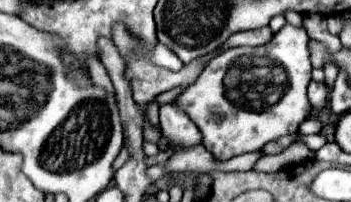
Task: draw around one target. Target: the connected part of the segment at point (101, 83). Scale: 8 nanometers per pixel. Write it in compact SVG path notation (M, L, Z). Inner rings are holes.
M91 59L91 61L89 61L89 71L91 71L91 79L93 79L93 83L95 83L97 87L103 87L105 91L113 93L111 79L109 79L109 75L107 75L107 71L105 71L105 67L103 67L101 61Z

